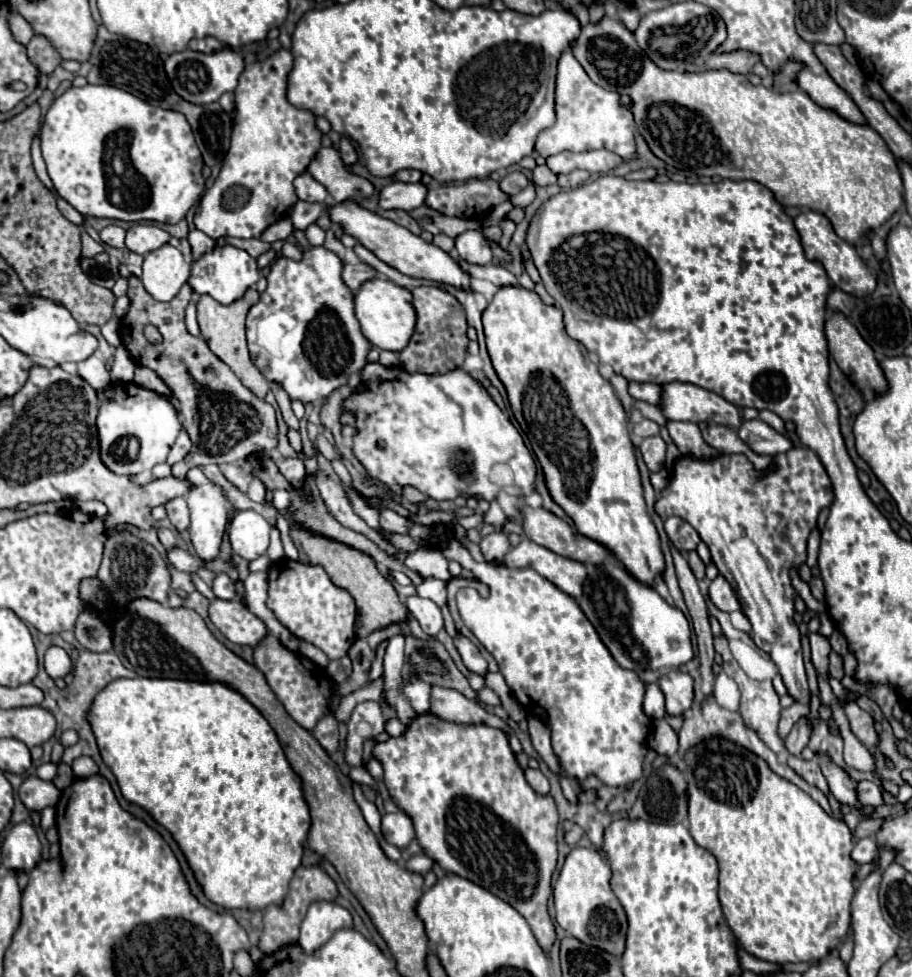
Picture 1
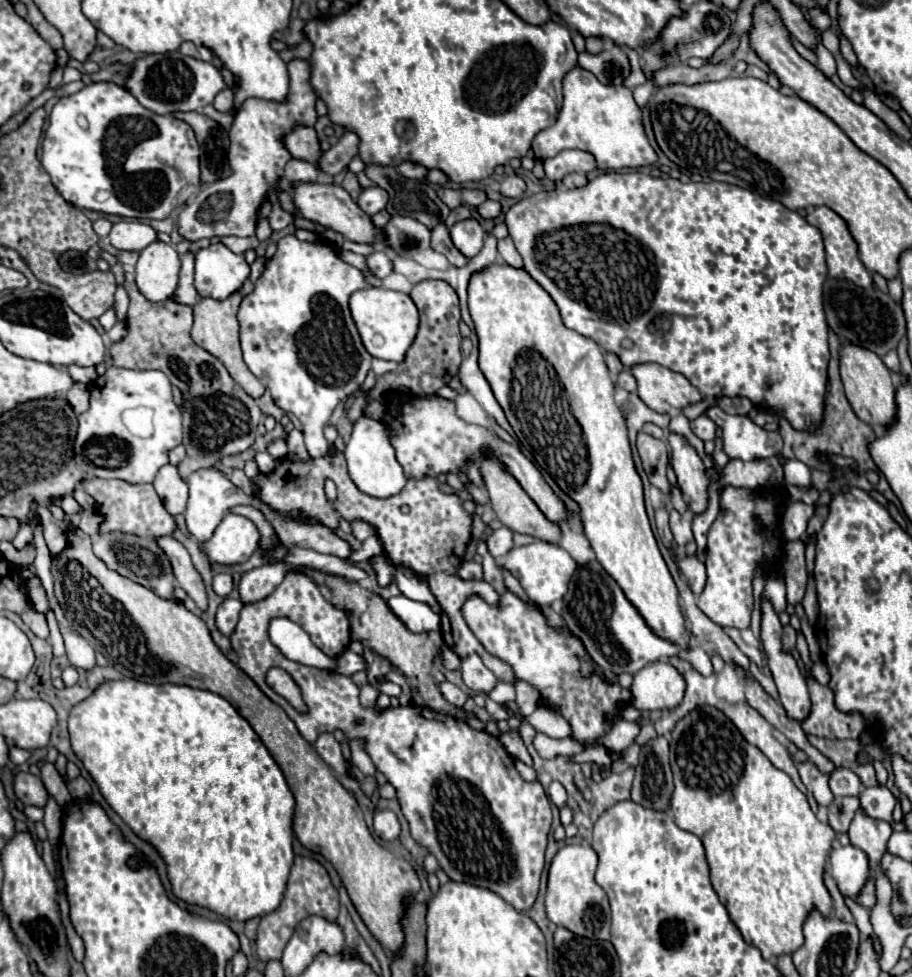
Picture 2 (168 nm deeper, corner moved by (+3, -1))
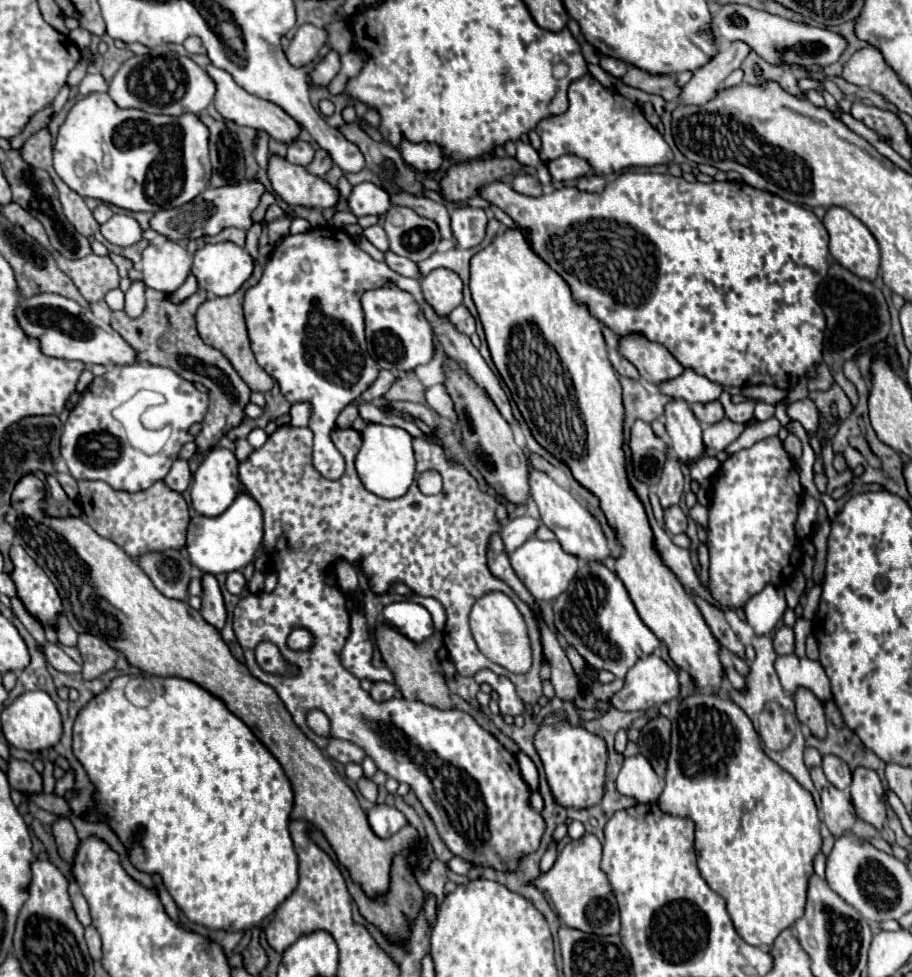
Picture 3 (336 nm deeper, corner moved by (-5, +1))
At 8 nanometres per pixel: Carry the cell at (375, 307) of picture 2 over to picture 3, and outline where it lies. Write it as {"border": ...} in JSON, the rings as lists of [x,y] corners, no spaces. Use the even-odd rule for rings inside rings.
{"border":[[[376,288],[362,294],[362,308],[366,316],[368,352],[380,368],[408,372],[434,358],[434,334],[424,316],[422,306],[400,288]]]}

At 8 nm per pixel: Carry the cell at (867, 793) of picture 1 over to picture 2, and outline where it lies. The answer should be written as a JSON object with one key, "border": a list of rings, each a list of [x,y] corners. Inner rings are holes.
{"border":[[[834,768],[828,774],[828,784],[834,796],[860,796],[860,780],[848,768]]]}

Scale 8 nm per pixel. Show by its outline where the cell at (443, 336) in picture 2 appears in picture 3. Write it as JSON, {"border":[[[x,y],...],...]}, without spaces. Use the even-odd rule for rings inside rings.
{"border":[[[432,270],[422,278],[422,294],[438,316],[448,316],[462,304],[462,280],[452,270]]]}

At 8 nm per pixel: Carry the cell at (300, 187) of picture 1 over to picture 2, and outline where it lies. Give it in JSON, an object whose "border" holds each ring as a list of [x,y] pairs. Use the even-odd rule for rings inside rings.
{"border":[[[292,158],[286,168],[284,168],[284,176],[290,182],[316,182],[318,178],[318,168],[312,162],[306,160],[296,160]]]}

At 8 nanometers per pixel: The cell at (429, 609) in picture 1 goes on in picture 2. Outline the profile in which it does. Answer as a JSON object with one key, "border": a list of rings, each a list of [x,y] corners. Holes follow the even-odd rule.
{"border":[[[394,596],[388,602],[388,608],[392,610],[394,616],[410,630],[410,632],[430,632],[430,630],[440,630],[440,614],[432,612],[430,606],[424,602],[414,602],[406,596]]]}

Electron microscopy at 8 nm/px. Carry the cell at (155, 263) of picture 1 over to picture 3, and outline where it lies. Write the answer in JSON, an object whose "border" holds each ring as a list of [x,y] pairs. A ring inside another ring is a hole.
{"border":[[[164,240],[162,244],[150,244],[142,252],[142,264],[144,284],[170,296],[188,278],[192,258],[180,244]]]}

